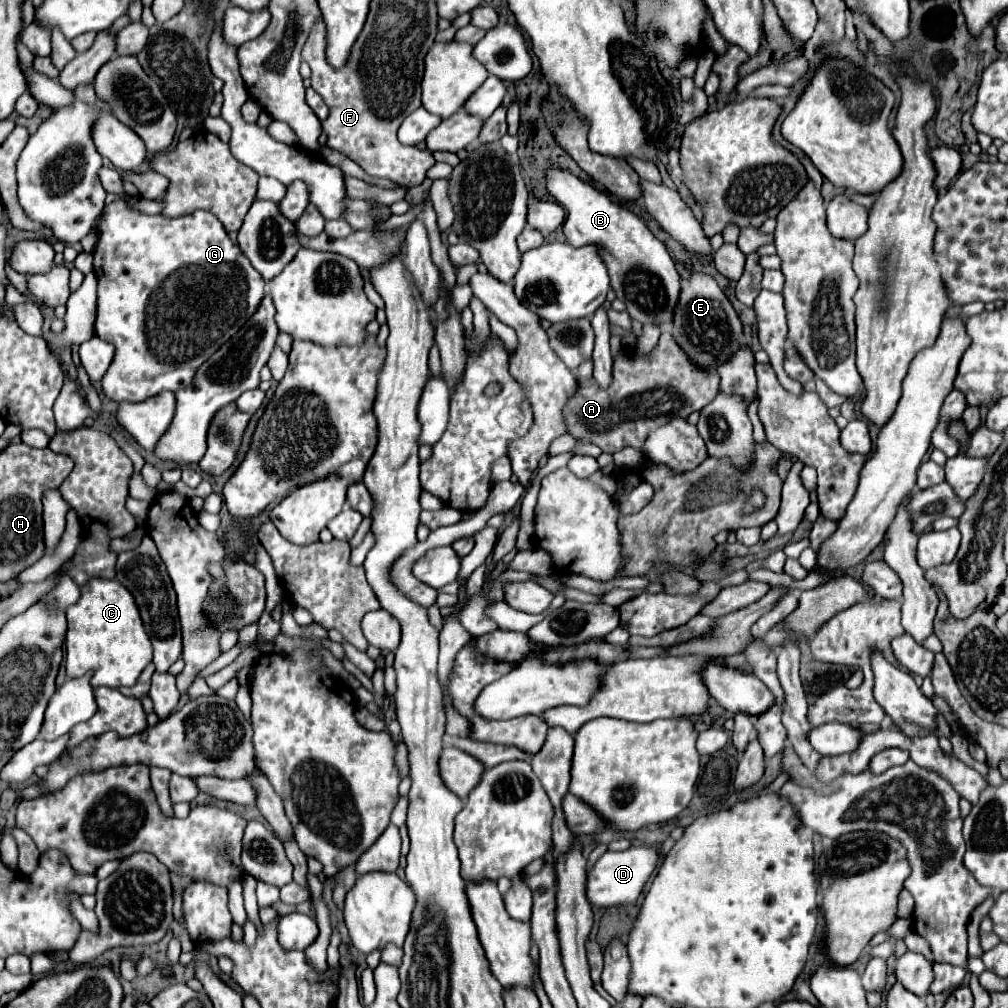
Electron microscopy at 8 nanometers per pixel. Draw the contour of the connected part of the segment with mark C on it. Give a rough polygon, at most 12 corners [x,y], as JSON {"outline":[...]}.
{"outline":[[89,579],[67,609],[67,677],[131,687],[151,661],[133,595]]}

